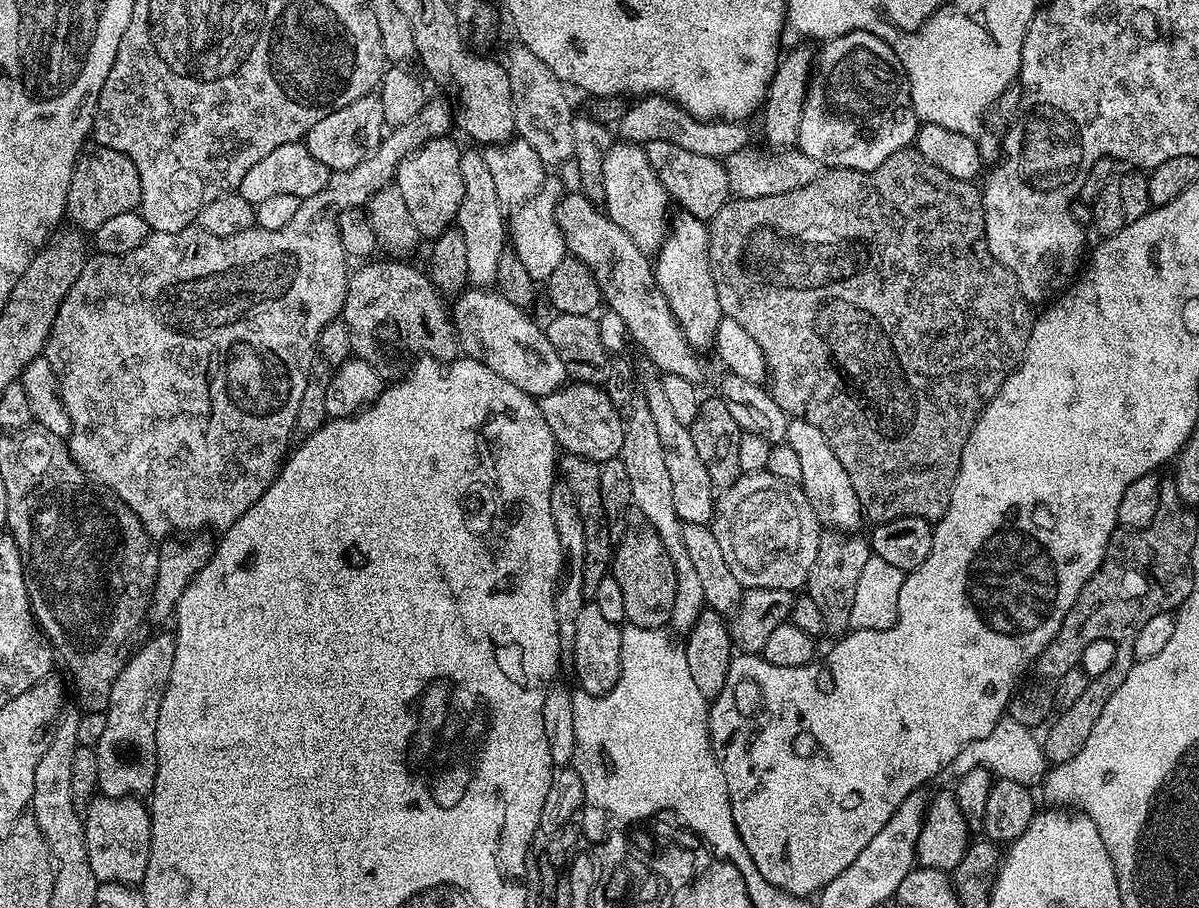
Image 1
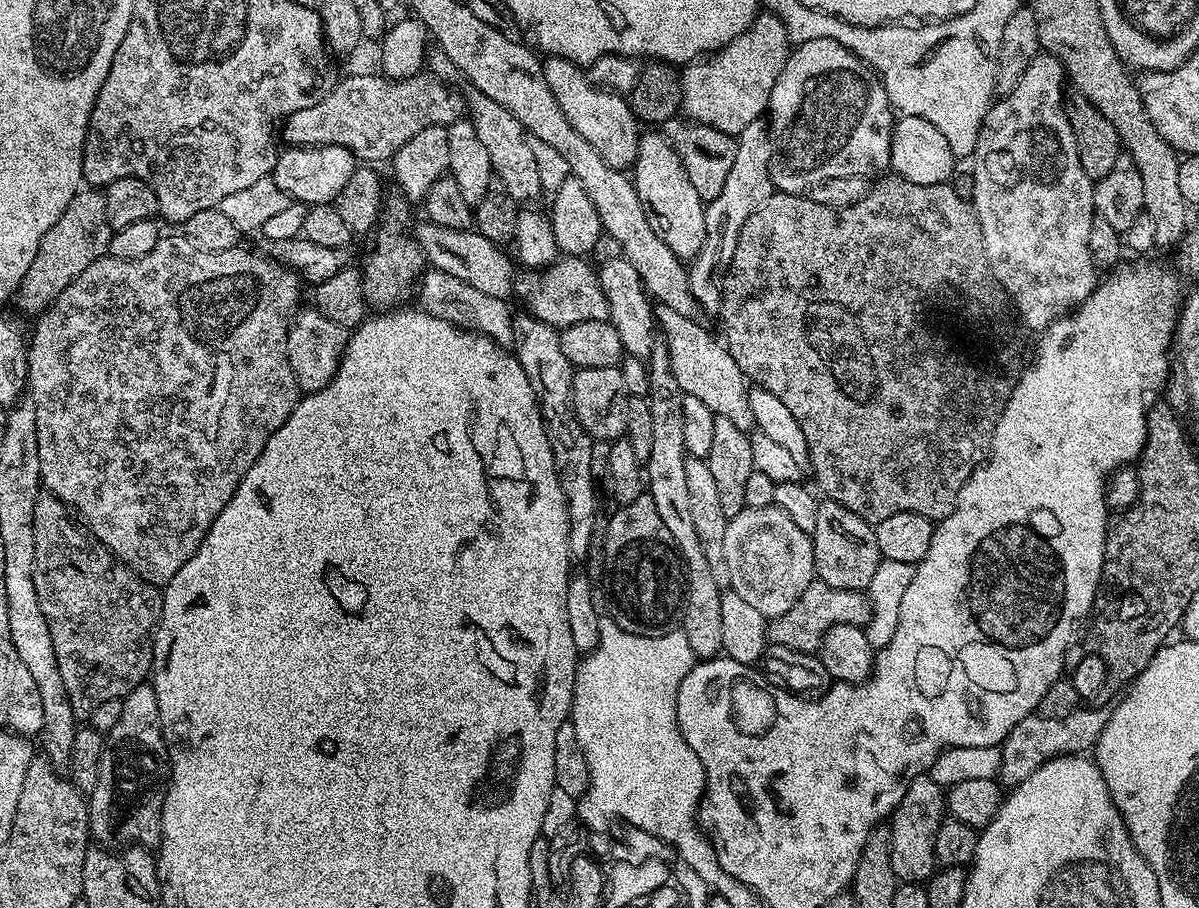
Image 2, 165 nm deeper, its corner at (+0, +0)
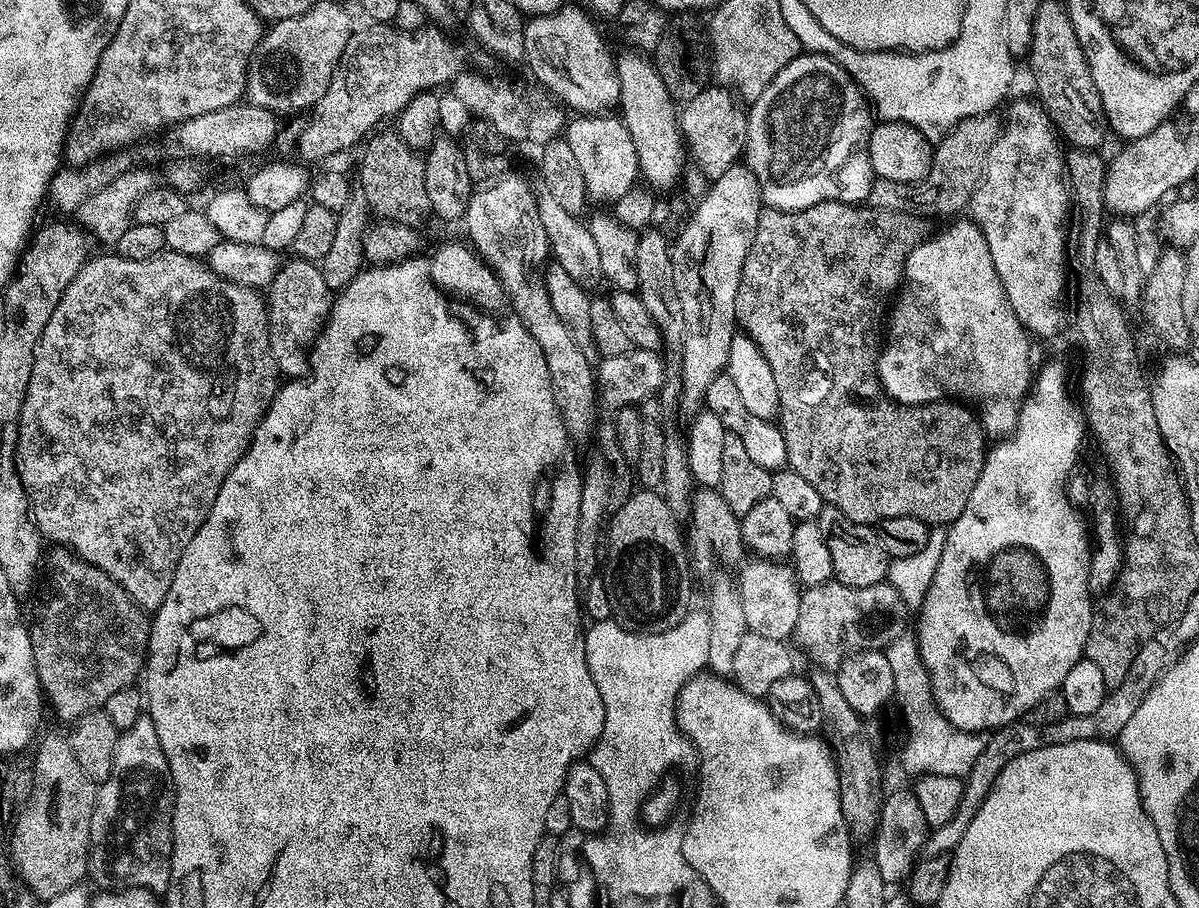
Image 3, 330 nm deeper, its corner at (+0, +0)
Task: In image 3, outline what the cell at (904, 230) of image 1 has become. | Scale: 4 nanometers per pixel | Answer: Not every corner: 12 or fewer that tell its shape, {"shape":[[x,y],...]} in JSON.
{"shape":[[765,207],[737,325],[787,467],[876,526],[952,524],[986,459],[876,362],[905,212]]}

